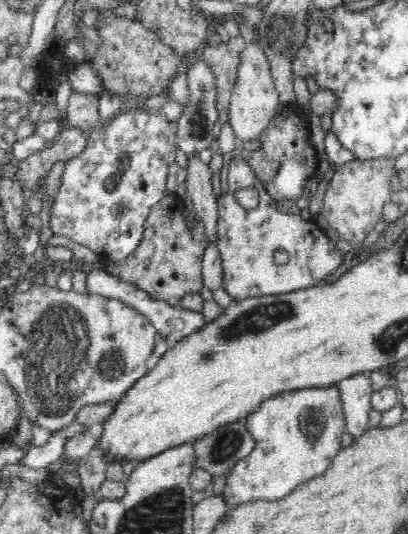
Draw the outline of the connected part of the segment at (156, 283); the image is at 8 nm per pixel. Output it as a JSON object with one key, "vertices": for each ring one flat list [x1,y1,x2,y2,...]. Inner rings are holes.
{"vertices":[[167,192,166,196,152,208,144,224,143,238,138,248,124,259,113,259,111,266,108,266,108,273,114,277,133,284,150,294,152,298,166,301,168,305,174,307,180,306,180,300,188,292,202,290,203,275,200,260,203,258,200,258,200,254,203,256,203,250,208,246,205,238,198,240,196,236,192,236,192,230,197,230,197,227,188,228,182,216,170,210,174,208,170,204,176,204,176,200,183,199,175,198],[164,222,168,222,170,226,178,226,178,230,174,228,166,230]]}

